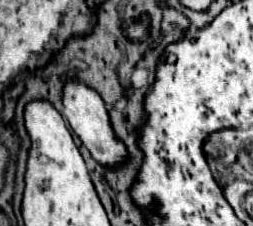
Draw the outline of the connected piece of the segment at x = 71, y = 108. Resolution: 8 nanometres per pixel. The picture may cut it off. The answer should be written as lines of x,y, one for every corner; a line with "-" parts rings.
69,78
63,86
63,110
65,110
65,118
69,120
73,132
81,138
81,142
87,146
87,150
91,152
91,156
107,166
119,166
121,162
125,162
127,158
127,150
123,146
121,140
117,140
109,116
107,116
107,108
101,100
101,96
89,88
87,84
83,84
77,78

